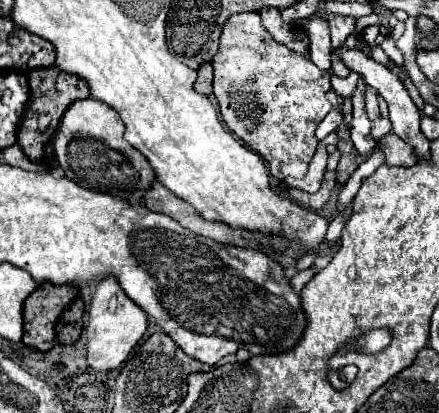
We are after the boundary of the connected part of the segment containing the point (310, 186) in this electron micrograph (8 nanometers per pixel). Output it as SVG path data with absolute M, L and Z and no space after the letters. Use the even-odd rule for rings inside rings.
M335 131L326 136L319 142L317 152L311 160L311 166L305 174L305 178L285 178L285 184L287 188L301 188L305 192L317 192L321 188L321 182L323 182L323 172L325 172L325 166L327 166L327 146L331 144L337 144L338 135Z

